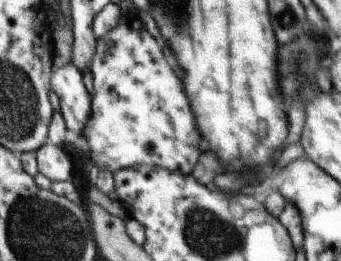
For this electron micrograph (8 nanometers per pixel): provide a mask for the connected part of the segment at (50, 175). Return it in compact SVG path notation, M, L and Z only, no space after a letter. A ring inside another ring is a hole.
M46 142L35 151L35 154L38 170L48 180L52 182L71 180L73 170L72 162L61 147Z

